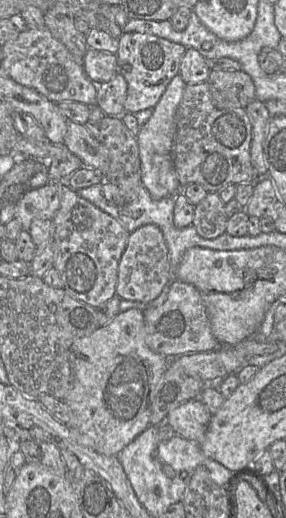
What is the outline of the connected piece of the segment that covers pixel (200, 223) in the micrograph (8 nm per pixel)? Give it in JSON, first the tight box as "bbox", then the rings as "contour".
{"bbox":[192,192,228,238],"contour":[[[208,192],[200,203],[195,205],[192,225],[201,237],[216,238],[226,232],[228,216],[224,204],[218,193]]]}

